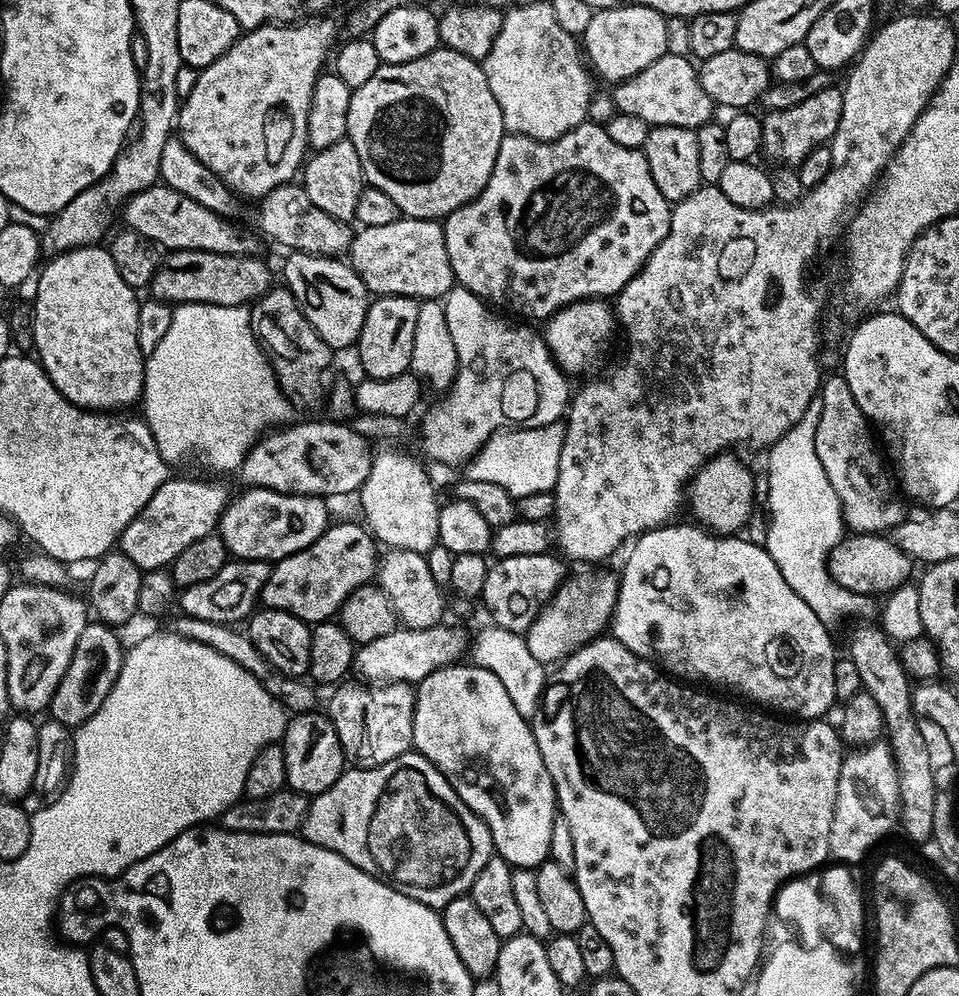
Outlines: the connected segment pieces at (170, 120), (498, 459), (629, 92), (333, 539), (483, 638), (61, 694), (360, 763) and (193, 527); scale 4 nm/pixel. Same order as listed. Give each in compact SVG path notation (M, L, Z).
M173 92L141 93L138 131L117 151L116 160L110 166L108 175L79 192L62 211L49 219L48 228L42 234L42 248L45 253L59 254L75 248L99 245L105 239L104 231L108 228L108 207L111 204L123 205L125 200L160 180L162 148L173 139L180 105L180 99Z
M557 422L541 428L517 427L516 432L501 430L491 436L480 451L468 461L466 476L478 482L495 482L510 495L536 496L539 492L551 493L558 478L558 458L564 441L564 424Z
M665 54L650 62L646 70L634 74L628 80L619 81L613 88L616 89L611 89L610 95L615 111L634 114L634 118L642 118L649 126L661 124L695 130L714 116L712 99L706 94L706 90L702 90L697 65L688 56Z
M338 522L338 524L333 523L329 526L310 546L290 554L285 560L275 561L272 564L270 578L260 595L260 600L263 607L289 612L311 626L333 619L350 593L351 590L348 589L348 522Z
M495 626L487 627L477 634L473 644L471 641L471 663L477 668L490 670L490 674L494 674L494 678L498 678L498 682L502 682L502 686L506 690L506 694L510 694L510 702L514 702L518 714L522 714L526 718L535 717L539 713L542 703L540 695L545 695L546 692L546 665L538 662L538 658L534 658L534 654L530 654L528 641L521 633Z
M99 622L86 624L78 637L77 645L74 646L73 657L70 658L64 677L54 690L50 705L51 719L62 722L67 728L75 730L95 714L98 706L102 706L102 702L106 702L106 694L110 694L122 670L126 651L125 645L120 645L116 632L117 629L110 624Z
M402 680L391 682L344 682L328 700L326 714L338 734L345 761L357 768L382 766L402 754L413 751L412 731L416 694L413 685Z
M164 480L162 486L154 490L154 498L150 498L150 502L146 502L146 506L142 506L139 514L132 519L130 526L122 530L118 541L119 551L124 552L126 558L130 558L130 562L140 568L141 573L153 572L156 568L167 569L172 560L178 558L186 546L190 546L190 542L198 542L198 538L206 538L217 531L220 515L224 513L229 499L230 492L212 480Z

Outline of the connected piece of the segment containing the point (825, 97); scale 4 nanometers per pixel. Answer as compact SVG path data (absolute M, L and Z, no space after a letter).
M831 86L788 109L769 111L762 120L764 124L760 147L763 155L777 156L784 163L781 165L796 166L810 149L827 145L832 135L838 130L838 118L842 114L843 97L844 93L839 87Z

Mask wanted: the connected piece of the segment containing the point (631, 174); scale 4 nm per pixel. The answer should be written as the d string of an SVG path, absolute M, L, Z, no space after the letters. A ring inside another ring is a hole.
M585 122L579 124L574 130L570 130L565 136L559 136L556 140L531 140L529 136L505 134L502 138L502 146L498 146L498 158L494 158L494 170L490 170L490 182L486 182L483 190L470 202L466 202L466 206L445 216L442 223L446 238L446 254L450 258L455 283L459 287L470 290L481 300L497 309L513 308L520 315L517 317L525 321L544 322L557 308L573 300L615 297L628 285L630 278L640 273L644 263L650 258L650 254L654 254L658 242L666 238L671 221L670 202L662 194L662 190L654 186L654 178L650 178L650 166L646 166L643 151L638 148L618 146L618 142L611 140L610 134L606 134L603 126Z

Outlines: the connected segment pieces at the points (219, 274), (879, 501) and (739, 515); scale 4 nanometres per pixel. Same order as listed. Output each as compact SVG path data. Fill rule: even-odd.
M198 250L169 251L152 276L151 299L169 306L177 304L213 304L248 306L265 296L273 287L272 272L256 256L227 256Z
M836 374L829 380L827 377L821 383L819 404L820 417L811 433L814 450L818 450L818 459L822 462L822 470L826 470L826 478L830 478L830 486L834 486L834 494L838 494L845 525L856 534L884 534L895 530L906 519L901 493L894 480L892 485L884 469L884 460L872 437L870 421L862 414L858 402L854 402L854 394L850 394L850 386L843 375Z
M732 454L712 457L712 459L707 460L707 462L698 469L690 481L690 500L692 496L692 512L697 516L695 519L699 521L703 527L717 534L739 533L747 522L748 516L753 515L754 512L752 499L756 496L756 484L752 481L752 479L754 479L753 473L743 459L735 460L735 458L740 459Z

